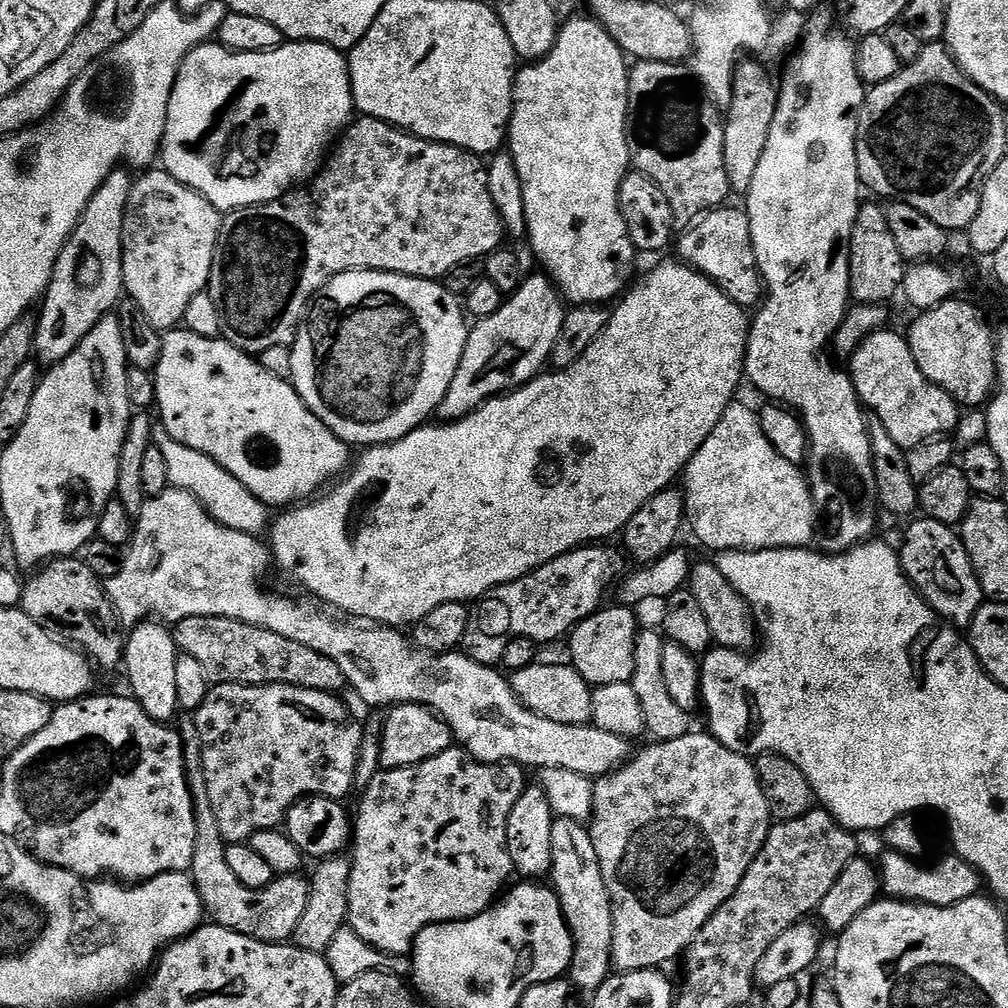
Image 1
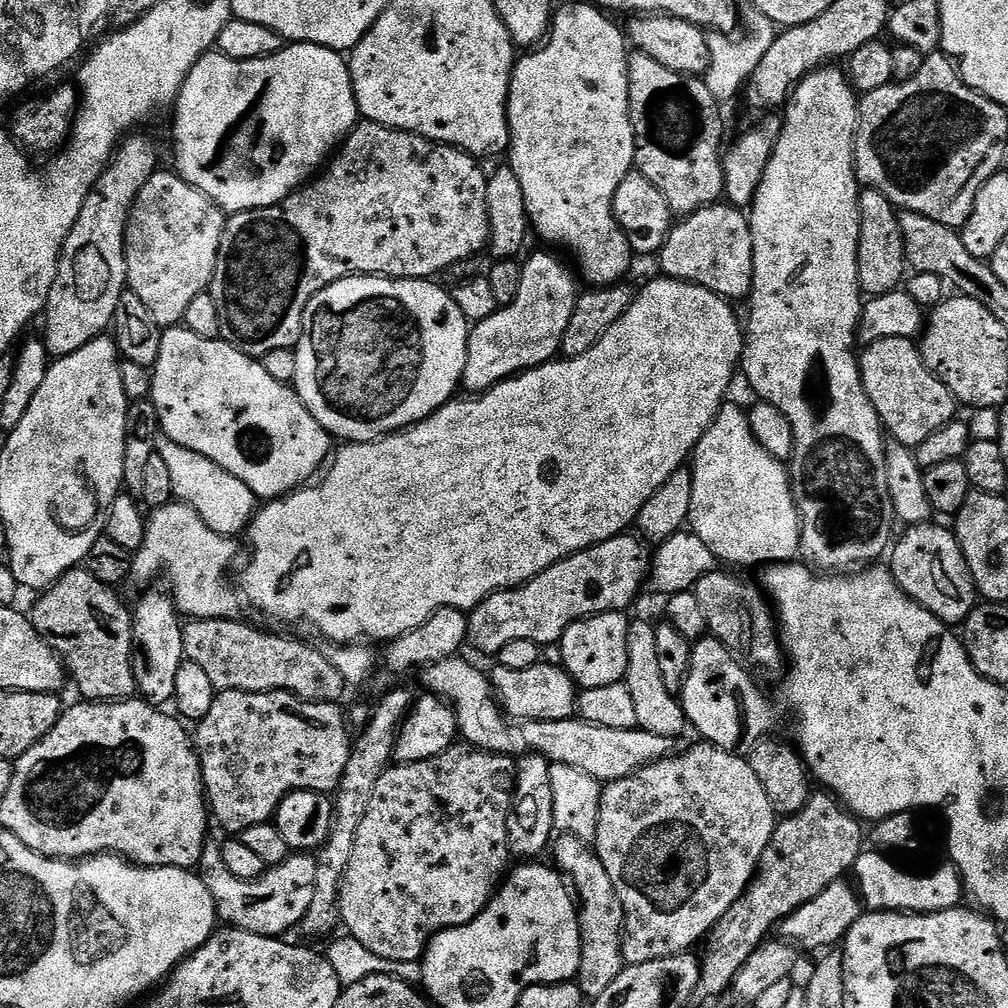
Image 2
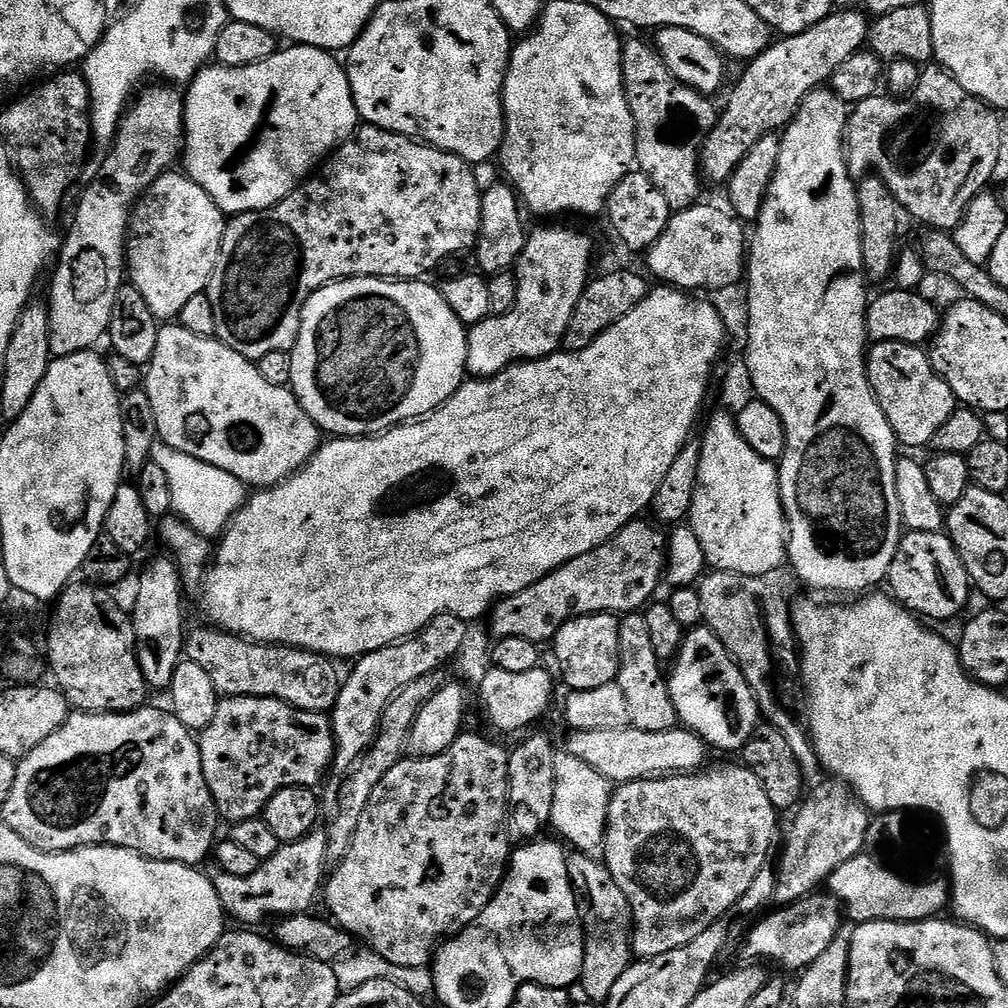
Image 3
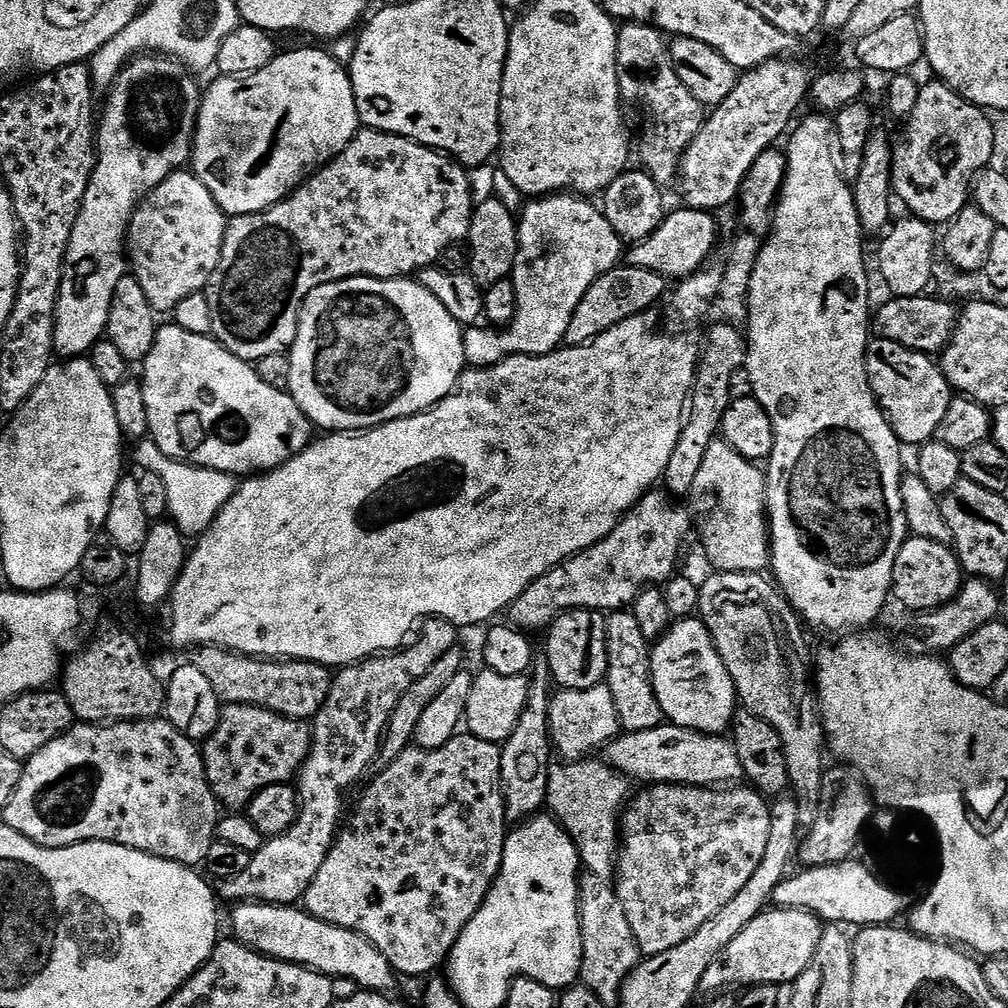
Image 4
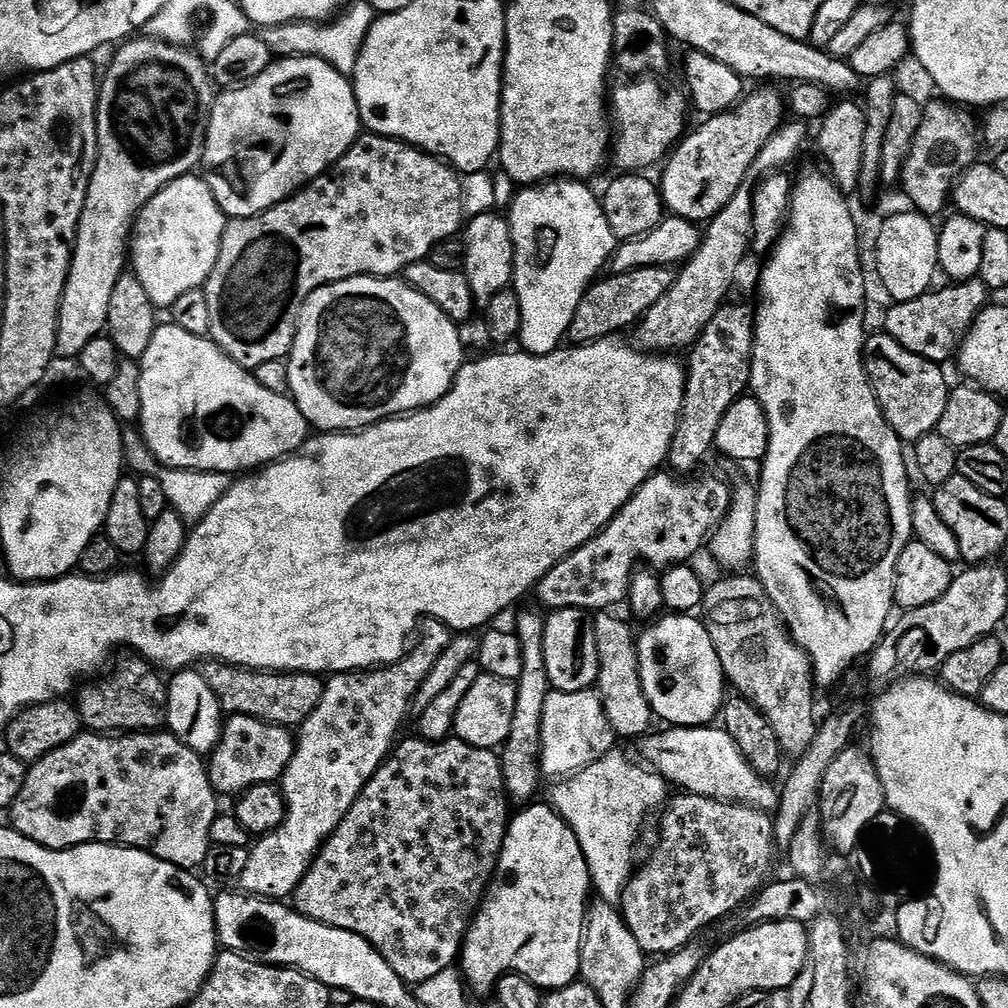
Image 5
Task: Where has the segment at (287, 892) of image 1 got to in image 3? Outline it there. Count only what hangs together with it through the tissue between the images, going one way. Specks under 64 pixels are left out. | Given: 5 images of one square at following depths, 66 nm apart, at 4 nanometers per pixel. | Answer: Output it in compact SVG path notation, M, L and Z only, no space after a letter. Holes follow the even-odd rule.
M313 830L308 836L303 836L298 842L293 844L281 844L279 850L272 855L269 860L262 860L258 870L246 878L231 876L219 870L211 873L214 890L218 890L218 898L222 902L225 913L236 920L241 920L244 926L260 926L263 920L275 921L277 918L287 918L299 916L307 913L312 903L317 903L322 892L322 885L326 880L326 846L328 845L328 834L324 830Z

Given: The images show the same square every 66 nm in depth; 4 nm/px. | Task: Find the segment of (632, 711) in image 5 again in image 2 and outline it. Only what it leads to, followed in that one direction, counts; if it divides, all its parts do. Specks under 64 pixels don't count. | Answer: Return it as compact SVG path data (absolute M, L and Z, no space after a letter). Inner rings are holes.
M633 619L626 634L626 674L623 684L628 687L630 699L634 702L634 711L638 714L636 727L643 732L658 734L662 738L675 741L689 727L688 715L680 703L677 693L666 690L666 681L662 679L662 666L658 662L658 641L654 639L656 624L648 620Z

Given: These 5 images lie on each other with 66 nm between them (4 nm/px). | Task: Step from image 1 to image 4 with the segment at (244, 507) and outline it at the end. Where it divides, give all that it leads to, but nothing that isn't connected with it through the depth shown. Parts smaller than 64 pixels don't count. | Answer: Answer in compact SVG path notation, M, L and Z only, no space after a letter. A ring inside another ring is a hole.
M145 438L135 445L137 469L153 472L162 478L163 485L166 486L166 502L168 503L168 516L172 523L178 526L178 530L188 538L199 538L204 535L214 522L214 518L230 502L230 498L238 487L237 477L231 476L229 472L219 472L213 468L200 468L196 464L190 464L182 460L171 460L169 456L162 454L158 446L150 438Z

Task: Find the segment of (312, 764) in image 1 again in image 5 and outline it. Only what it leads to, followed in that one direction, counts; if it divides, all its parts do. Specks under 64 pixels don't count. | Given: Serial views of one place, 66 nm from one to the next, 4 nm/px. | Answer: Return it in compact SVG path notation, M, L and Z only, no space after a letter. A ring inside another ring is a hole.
M229 715L225 719L218 746L206 760L212 789L221 797L239 798L243 796L246 790L250 790L259 784L276 784L280 777L284 775L286 766L294 753L296 753L296 742L289 729L279 728L277 724L264 724L253 716Z

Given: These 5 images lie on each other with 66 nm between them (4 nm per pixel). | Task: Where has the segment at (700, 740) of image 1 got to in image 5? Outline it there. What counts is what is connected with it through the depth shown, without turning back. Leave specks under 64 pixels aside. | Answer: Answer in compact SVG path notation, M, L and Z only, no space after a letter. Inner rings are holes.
M676 795L669 799L659 817L660 841L657 842L652 857L628 881L618 905L626 926L630 926L630 934L638 938L638 946L642 946L645 954L652 955L653 952L653 957L656 958L685 948L697 939L696 935L707 924L730 915L736 907L739 909L747 905L769 879L768 871L772 868L772 852L774 853L773 817L769 813L747 808L744 804L727 804L724 800Z

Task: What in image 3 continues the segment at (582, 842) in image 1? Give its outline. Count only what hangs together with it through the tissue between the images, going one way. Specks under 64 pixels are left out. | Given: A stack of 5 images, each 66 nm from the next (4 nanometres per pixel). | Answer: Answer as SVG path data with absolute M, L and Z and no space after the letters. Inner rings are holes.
M569 855L568 877L583 896L584 961L578 988L581 988L596 1003L596 1006L603 1006L610 998L610 990L614 990L614 982L622 978L622 974L634 960L628 903L622 890L618 890L618 882L612 880L610 870L603 862L591 855Z

